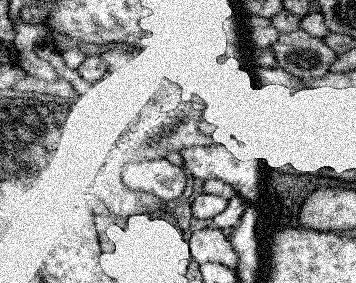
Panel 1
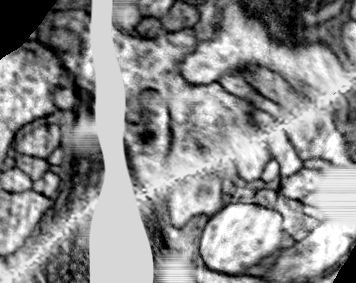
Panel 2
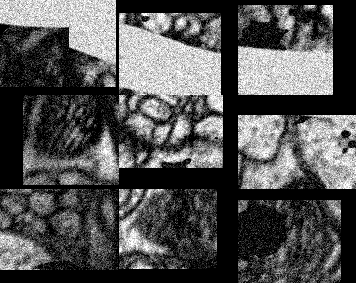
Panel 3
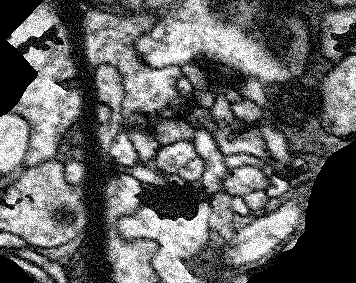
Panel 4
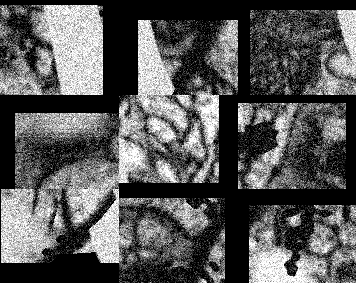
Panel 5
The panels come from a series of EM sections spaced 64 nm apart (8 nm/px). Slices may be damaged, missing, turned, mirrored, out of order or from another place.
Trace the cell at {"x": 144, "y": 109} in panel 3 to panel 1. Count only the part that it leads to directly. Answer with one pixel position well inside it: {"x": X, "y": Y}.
{"x": 206, "y": 206}

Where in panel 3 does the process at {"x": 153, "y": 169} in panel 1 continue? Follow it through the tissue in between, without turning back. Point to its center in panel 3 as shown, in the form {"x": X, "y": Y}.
{"x": 211, "y": 127}

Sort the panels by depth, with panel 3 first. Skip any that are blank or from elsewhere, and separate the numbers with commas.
3, 4, 2, 5, 1

